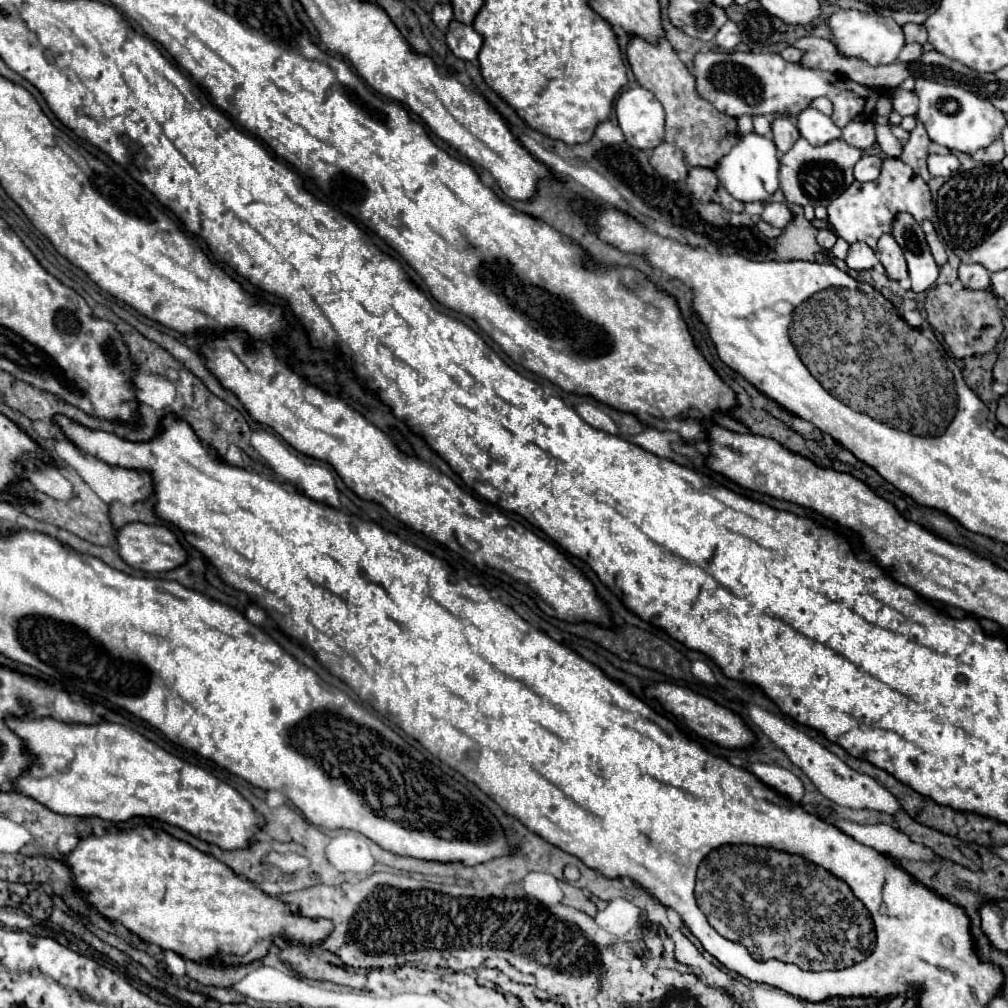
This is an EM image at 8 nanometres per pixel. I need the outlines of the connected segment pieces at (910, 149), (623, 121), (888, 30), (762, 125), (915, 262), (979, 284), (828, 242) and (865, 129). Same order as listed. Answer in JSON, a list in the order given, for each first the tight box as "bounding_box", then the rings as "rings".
[{"bounding_box":[900,122,930,180],"rings":[[[918,122],[918,126],[912,130],[912,136],[906,142],[904,152],[900,156],[900,160],[904,164],[908,164],[924,180],[930,180],[930,172],[928,172],[928,166],[926,166],[928,144],[930,144],[930,138],[926,134],[926,128],[924,128],[922,122]]]},{"bounding_box":[616,86,664,150],"rings":[[[634,86],[618,96],[616,118],[634,150],[654,150],[664,140],[664,108],[642,86]]]},{"bounding_box":[828,10,906,64],"rings":[[[838,10],[830,16],[828,26],[836,40],[836,48],[844,56],[862,56],[870,64],[896,62],[900,48],[906,44],[902,26],[898,26],[892,18],[882,16],[882,14],[868,14],[868,12],[860,12],[860,10]]]},{"bounding_box":[754,116,774,136],"rings":[[[756,116],[754,118],[754,132],[768,136],[770,130],[772,130],[772,120],[774,120],[772,116]]]},{"bounding_box":[892,216,940,292],"rings":[[[898,216],[892,228],[892,236],[902,248],[906,262],[908,262],[908,272],[912,280],[912,290],[914,292],[924,292],[934,286],[940,268],[932,258],[932,252],[926,244],[922,226],[912,218],[912,216]]]},{"bounding_box":[960,264,990,290],"rings":[[[960,264],[960,282],[970,290],[990,286],[990,272],[980,264]]]},{"bounding_box":[818,230,836,250],"rings":[[[818,230],[818,244],[826,250],[832,250],[832,246],[836,244],[836,234],[832,230]]]},{"bounding_box":[842,122,876,150],"rings":[[[850,122],[844,130],[842,130],[842,138],[856,148],[868,150],[876,144],[876,130],[874,130],[874,122]]]}]

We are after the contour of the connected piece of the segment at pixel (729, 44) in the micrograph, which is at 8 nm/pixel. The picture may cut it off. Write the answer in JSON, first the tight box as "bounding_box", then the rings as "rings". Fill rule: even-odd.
{"bounding_box":[716,20,740,50],"rings":[[[728,20],[728,22],[720,28],[720,32],[718,32],[718,36],[716,36],[716,42],[718,42],[718,46],[722,46],[722,48],[726,48],[726,50],[736,48],[736,44],[740,42],[740,28],[736,26],[736,22]]]}

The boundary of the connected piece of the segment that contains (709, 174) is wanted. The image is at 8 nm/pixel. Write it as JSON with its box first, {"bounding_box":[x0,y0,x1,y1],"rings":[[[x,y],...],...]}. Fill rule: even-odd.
{"bounding_box":[688,168,716,202],"rings":[[[690,168],[688,172],[688,190],[694,194],[696,200],[712,202],[716,194],[716,174],[708,168]]]}

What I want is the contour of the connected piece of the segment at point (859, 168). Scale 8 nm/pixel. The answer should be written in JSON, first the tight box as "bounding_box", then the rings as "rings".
{"bounding_box":[854,154,882,182],"rings":[[[864,154],[858,164],[854,166],[854,178],[860,182],[870,182],[876,180],[882,168],[882,158],[880,156],[872,156],[872,154]]]}

